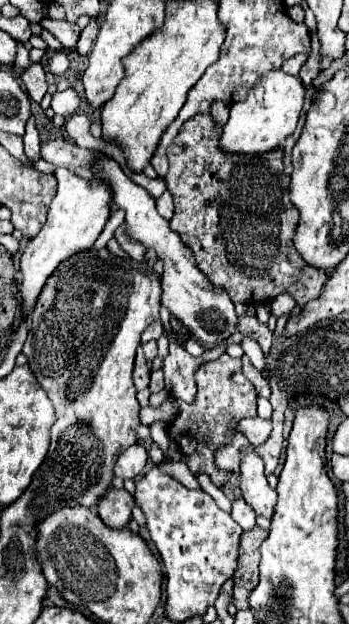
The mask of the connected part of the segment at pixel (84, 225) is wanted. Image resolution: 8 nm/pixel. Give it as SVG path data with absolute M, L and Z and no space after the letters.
M55 169L57 195L53 197L47 213L47 223L43 229L29 241L21 257L23 281L17 283L17 299L21 305L21 315L29 315L47 277L57 269L57 265L71 255L93 247L95 239L101 235L109 215L111 215L111 187L105 181L89 181L79 177L69 169Z

